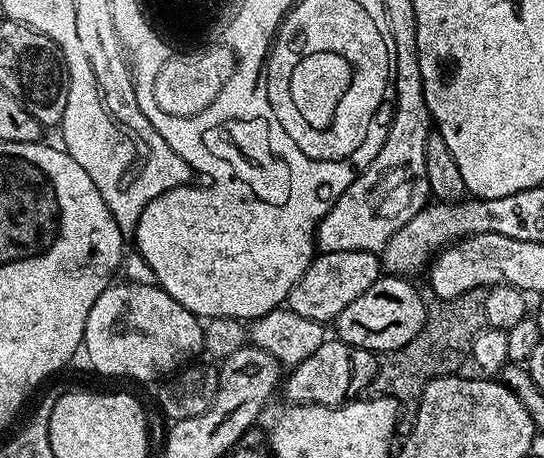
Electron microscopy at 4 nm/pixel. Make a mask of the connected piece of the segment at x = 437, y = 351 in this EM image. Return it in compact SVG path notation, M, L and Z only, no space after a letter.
M463 293L449 301L437 300L427 306L428 318L422 331L400 349L378 357L374 385L381 394L401 403L415 402L434 379L451 377L460 364L469 360L475 337L485 328L484 293Z

